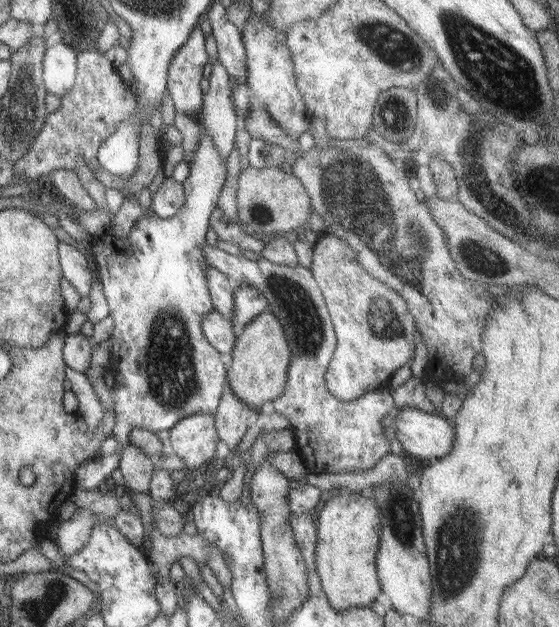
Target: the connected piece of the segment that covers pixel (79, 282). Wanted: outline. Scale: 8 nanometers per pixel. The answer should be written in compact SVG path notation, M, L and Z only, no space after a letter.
M58 243L57 247L63 278L68 279L79 290L81 296L89 296L93 276L86 256L67 243Z

